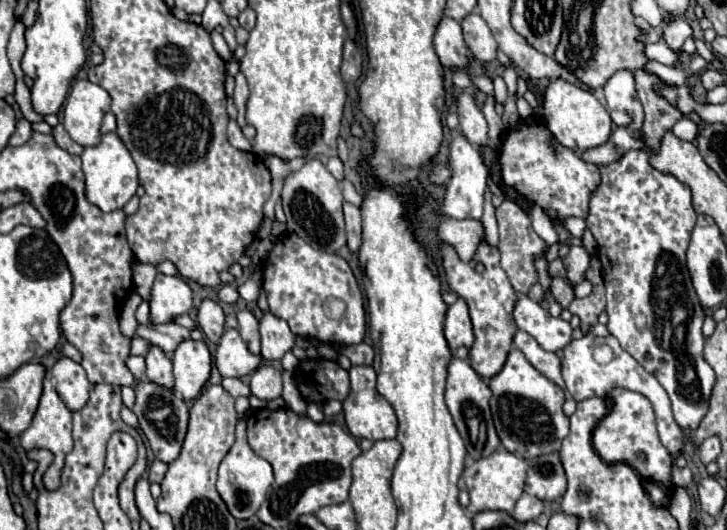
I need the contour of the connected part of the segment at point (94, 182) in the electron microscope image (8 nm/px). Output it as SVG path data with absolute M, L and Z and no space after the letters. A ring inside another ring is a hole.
M106 132L102 136L102 142L98 146L90 146L82 154L82 168L86 176L86 196L92 204L96 204L102 212L112 212L120 210L134 194L138 188L138 170L136 164L120 140L116 132Z

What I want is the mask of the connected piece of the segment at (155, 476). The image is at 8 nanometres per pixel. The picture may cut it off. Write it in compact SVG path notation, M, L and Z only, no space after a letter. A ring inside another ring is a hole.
M154 460L152 462L152 466L148 468L148 478L150 478L150 482L162 482L164 480L164 476L166 476L166 470L168 470L168 466L164 464L164 462L160 462L160 460Z

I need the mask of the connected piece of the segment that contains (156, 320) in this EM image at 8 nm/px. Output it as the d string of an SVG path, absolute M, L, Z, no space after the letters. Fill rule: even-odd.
M158 274L148 302L150 302L150 324L170 324L176 316L188 314L192 310L192 290L180 276Z

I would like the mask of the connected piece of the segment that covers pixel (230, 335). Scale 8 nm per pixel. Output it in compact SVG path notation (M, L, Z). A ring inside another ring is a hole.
M228 330L222 334L220 342L218 342L218 350L216 350L216 368L218 372L228 378L242 378L252 374L258 366L260 366L260 356L252 354L246 348L246 342L242 340L238 330Z

